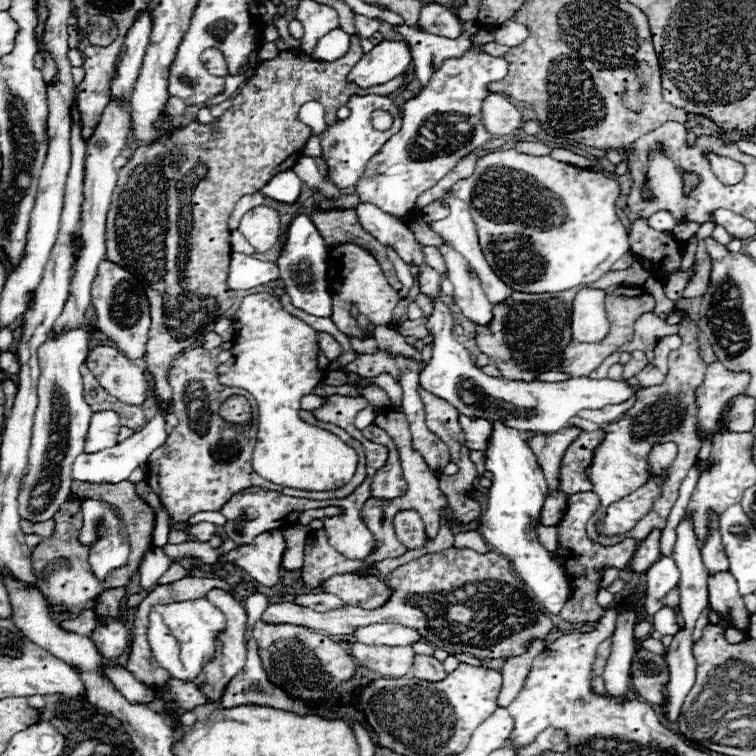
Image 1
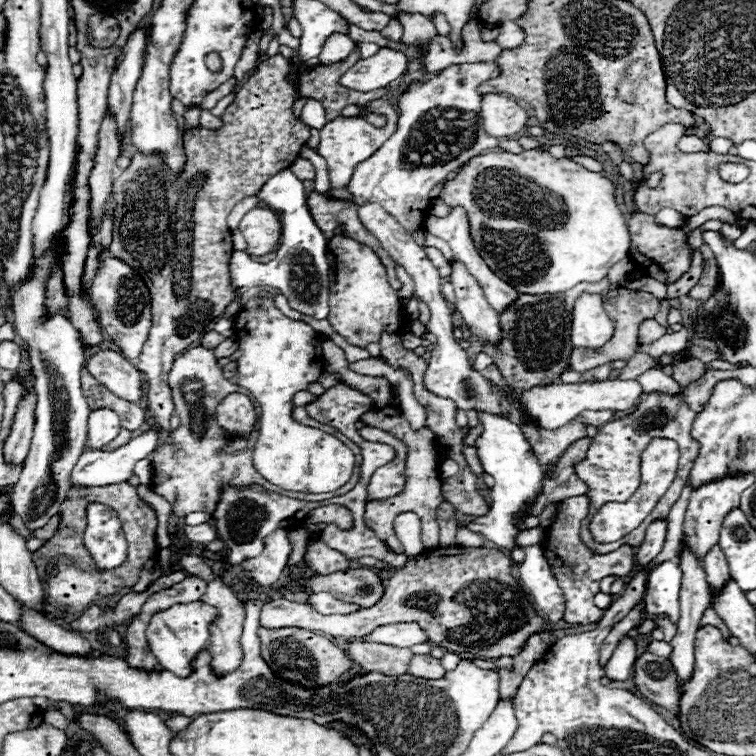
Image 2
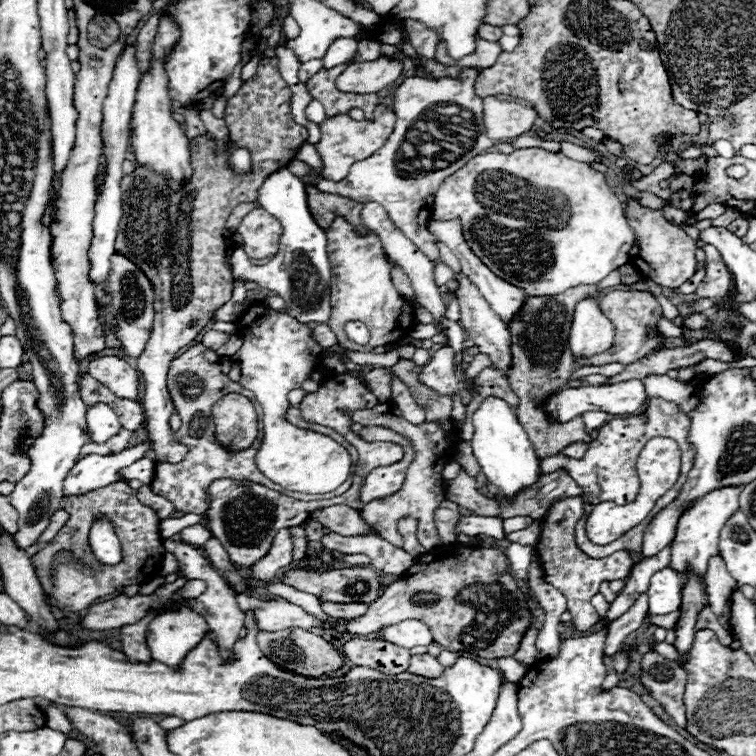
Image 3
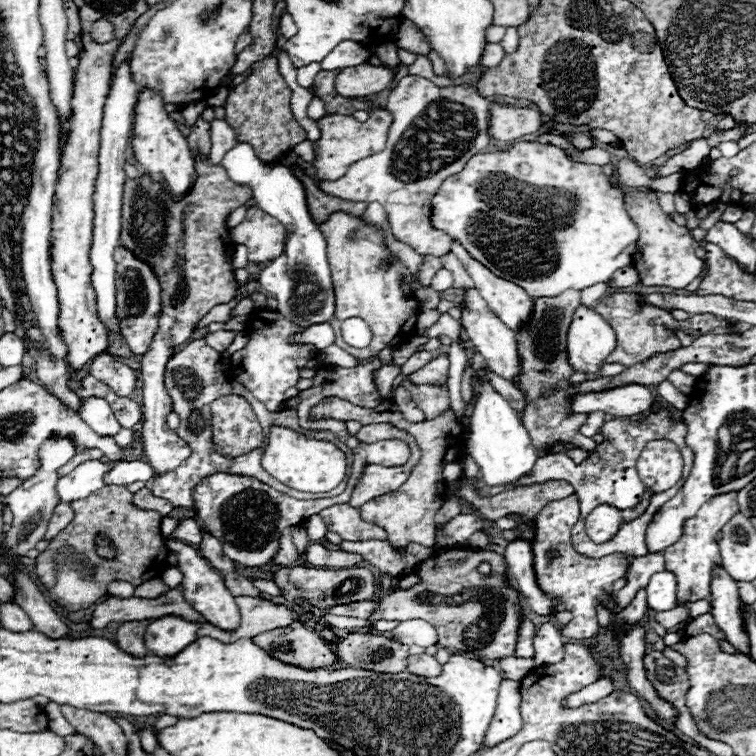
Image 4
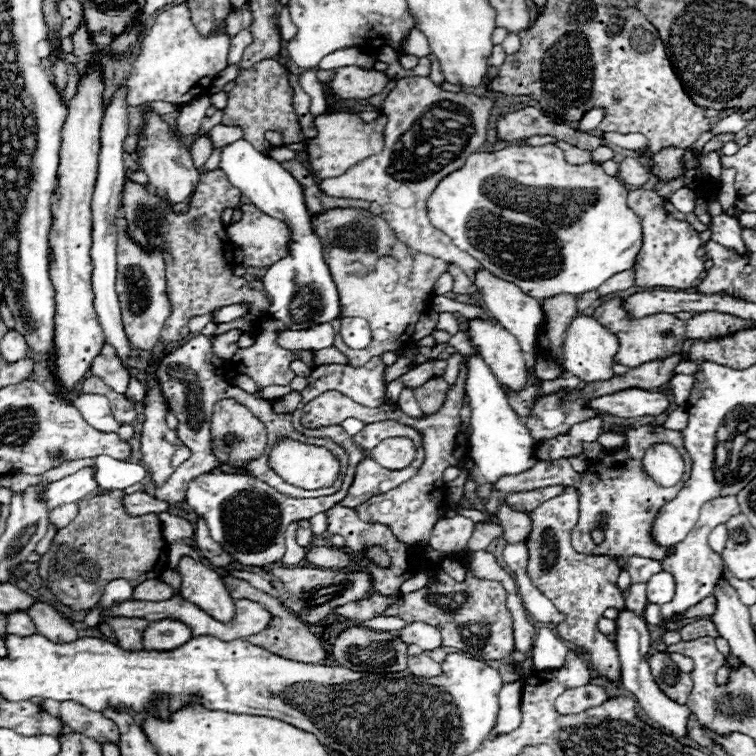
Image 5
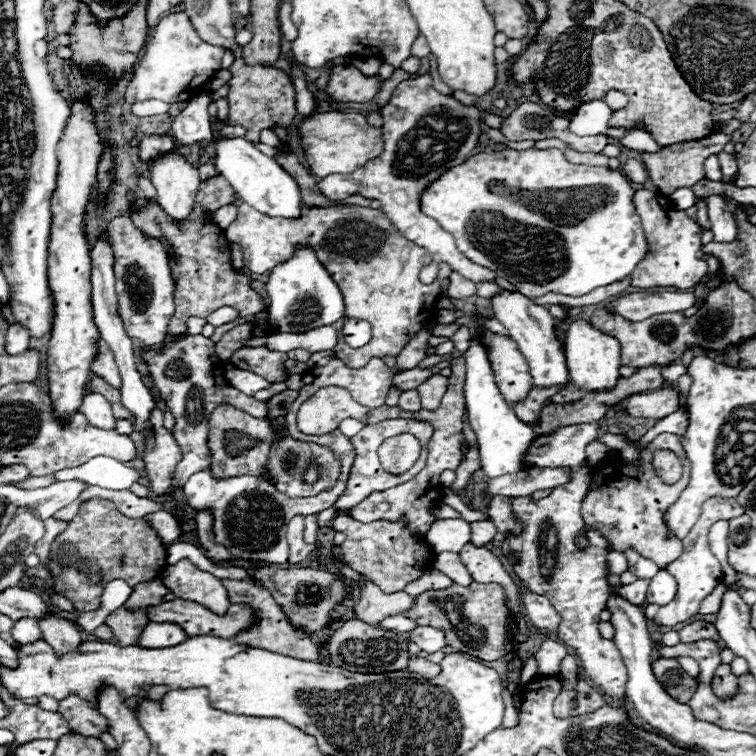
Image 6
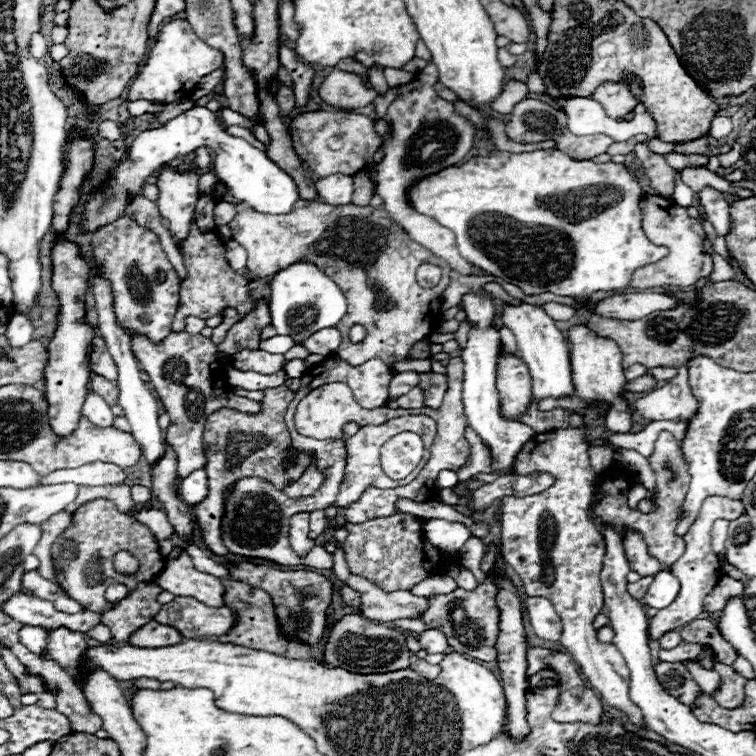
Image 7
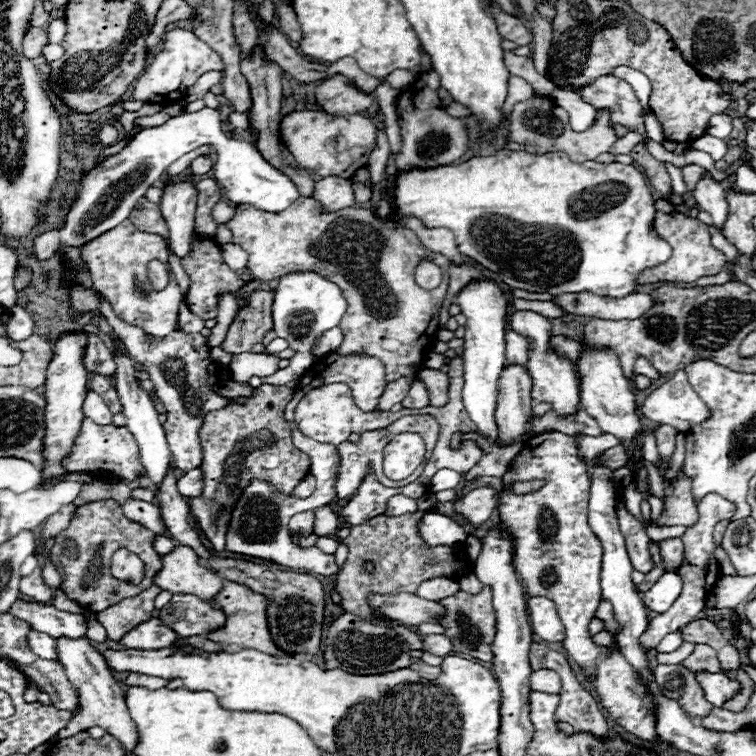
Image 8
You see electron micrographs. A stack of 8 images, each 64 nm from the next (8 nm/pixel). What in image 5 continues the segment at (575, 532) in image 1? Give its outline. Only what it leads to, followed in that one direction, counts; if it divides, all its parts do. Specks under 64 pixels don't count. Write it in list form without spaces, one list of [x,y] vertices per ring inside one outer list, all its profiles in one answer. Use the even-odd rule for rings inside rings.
[[[566,488],[562,496],[556,496],[540,504],[530,514],[532,532],[528,536],[528,576],[532,584],[552,600],[552,604],[566,616],[564,622],[556,626],[562,640],[568,640],[588,652],[588,662],[594,672],[610,682],[618,682],[622,668],[614,642],[610,642],[596,626],[598,618],[606,608],[624,608],[624,598],[616,588],[616,578],[622,568],[614,556],[586,556],[578,554],[570,544],[572,528],[578,524],[578,490]]]

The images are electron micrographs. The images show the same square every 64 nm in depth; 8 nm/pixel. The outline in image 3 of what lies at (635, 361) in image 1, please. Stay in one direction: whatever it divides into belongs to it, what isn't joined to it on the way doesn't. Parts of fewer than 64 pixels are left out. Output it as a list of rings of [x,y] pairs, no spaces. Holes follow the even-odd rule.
[[[704,338],[704,340],[700,340],[696,344],[690,344],[690,346],[684,346],[684,348],[660,350],[658,354],[646,354],[642,360],[632,362],[620,374],[610,378],[608,382],[614,384],[614,382],[632,380],[632,378],[642,380],[648,374],[666,374],[668,370],[676,370],[676,368],[682,368],[682,366],[692,366],[692,364],[698,364],[706,358],[714,358],[714,360],[720,360],[720,362],[740,360],[722,342],[718,342],[718,340],[712,342],[712,340]]]

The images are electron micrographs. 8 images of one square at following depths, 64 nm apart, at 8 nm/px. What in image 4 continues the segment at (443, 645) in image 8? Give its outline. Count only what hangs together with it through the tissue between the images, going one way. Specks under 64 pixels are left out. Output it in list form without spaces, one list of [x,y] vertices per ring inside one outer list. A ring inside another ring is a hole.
[[[406,620],[406,622],[400,622],[394,630],[388,632],[388,636],[394,640],[394,642],[402,642],[406,646],[434,646],[438,642],[438,636],[436,636],[436,630],[424,622],[424,620]]]

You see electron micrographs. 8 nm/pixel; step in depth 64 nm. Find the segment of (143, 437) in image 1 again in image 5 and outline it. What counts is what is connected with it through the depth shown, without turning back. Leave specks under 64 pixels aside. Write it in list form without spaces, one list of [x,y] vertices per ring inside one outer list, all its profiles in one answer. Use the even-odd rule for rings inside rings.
[[[86,466],[58,482],[52,482],[46,490],[46,504],[50,510],[54,510],[56,506],[78,502],[90,496],[92,492],[96,492],[96,488],[98,488],[98,482],[94,480],[94,470]]]

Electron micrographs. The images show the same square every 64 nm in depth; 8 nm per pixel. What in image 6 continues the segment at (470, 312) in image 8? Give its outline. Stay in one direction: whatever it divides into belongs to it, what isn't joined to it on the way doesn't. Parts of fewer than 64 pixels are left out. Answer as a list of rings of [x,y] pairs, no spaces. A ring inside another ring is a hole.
[[[476,338],[470,340],[470,348],[462,358],[466,360],[464,398],[466,398],[468,422],[476,434],[482,472],[488,478],[496,478],[502,474],[514,474],[514,472],[524,470],[526,468],[524,452],[534,440],[534,430],[514,414],[514,410],[506,404],[502,392],[498,392],[494,372],[486,358],[486,350]]]

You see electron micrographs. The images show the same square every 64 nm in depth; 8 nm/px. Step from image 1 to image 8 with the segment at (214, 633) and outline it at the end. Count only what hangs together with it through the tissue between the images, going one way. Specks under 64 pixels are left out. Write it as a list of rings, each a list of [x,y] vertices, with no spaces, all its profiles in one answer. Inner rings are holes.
[[[152,618],[144,624],[138,624],[134,630],[130,630],[120,644],[136,650],[160,650],[172,646],[176,640],[178,634],[172,628],[164,626],[158,618]]]

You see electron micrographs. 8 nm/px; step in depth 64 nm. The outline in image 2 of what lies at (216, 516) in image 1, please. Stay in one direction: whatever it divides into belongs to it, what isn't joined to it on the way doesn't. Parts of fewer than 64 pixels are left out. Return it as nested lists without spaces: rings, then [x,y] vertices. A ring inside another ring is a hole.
[[[194,512],[194,514],[188,514],[184,518],[184,524],[186,526],[198,526],[198,524],[204,524],[204,522],[212,522],[214,520],[214,514],[208,514],[208,512]]]

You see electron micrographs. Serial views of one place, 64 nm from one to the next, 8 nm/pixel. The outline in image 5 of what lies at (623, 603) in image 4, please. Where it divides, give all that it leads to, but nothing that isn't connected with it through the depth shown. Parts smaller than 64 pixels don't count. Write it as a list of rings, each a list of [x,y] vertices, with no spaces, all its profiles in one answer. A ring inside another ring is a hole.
[[[630,556],[628,564],[626,564],[626,570],[630,574],[630,584],[640,584],[640,582],[648,582],[650,576],[660,572],[662,562],[642,558],[642,556]]]

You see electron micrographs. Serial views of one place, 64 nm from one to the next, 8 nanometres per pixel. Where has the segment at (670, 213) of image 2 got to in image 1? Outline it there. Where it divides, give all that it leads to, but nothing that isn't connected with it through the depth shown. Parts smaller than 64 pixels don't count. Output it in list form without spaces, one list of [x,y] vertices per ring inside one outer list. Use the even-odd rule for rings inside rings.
[[[660,210],[660,212],[656,212],[656,214],[652,214],[650,218],[648,218],[648,222],[650,222],[650,226],[652,228],[658,228],[658,230],[668,230],[668,232],[672,232],[674,230],[674,226],[676,226],[676,222],[674,222],[674,218],[666,212],[666,210]]]

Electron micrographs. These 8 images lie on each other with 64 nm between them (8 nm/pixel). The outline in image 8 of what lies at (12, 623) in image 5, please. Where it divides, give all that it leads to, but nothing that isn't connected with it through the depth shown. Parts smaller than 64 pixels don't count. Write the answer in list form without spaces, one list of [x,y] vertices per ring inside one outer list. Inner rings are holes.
[[[30,630],[28,632],[28,646],[36,656],[46,658],[46,660],[56,660],[56,640],[54,638],[50,638],[42,632]]]

